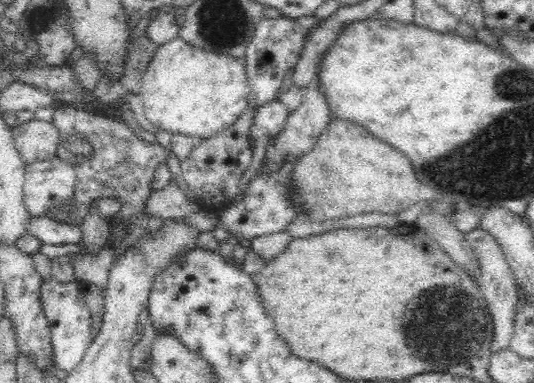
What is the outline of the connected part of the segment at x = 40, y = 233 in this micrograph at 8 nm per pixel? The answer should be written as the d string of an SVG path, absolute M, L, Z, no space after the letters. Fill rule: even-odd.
M36 216L29 219L26 233L34 235L42 244L82 243L81 226L73 223L56 222L54 218Z

